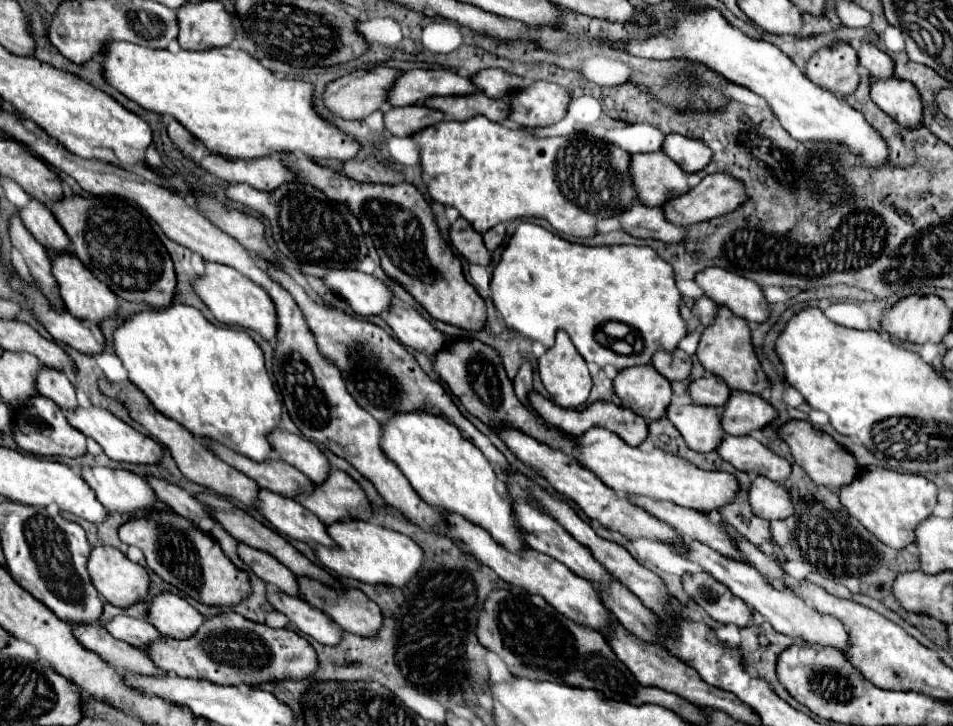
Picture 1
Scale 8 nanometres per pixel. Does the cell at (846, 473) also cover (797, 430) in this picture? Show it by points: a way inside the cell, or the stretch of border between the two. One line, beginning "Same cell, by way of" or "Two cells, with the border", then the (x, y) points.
Same cell, by way of (821, 451)

